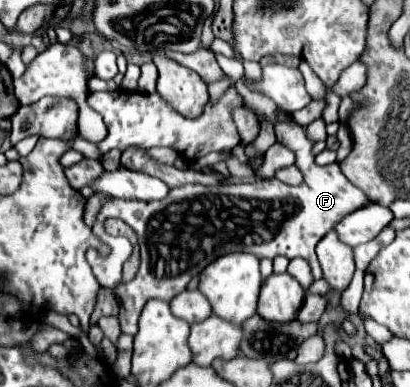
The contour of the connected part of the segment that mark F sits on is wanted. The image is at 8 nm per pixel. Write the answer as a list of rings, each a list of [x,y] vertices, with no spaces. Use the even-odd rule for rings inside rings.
[[[276,124],[276,138],[298,156],[298,166],[304,174],[300,186],[288,186],[276,178],[252,182],[252,184],[230,184],[200,186],[190,184],[172,188],[166,198],[154,202],[140,200],[108,200],[104,202],[94,234],[106,242],[104,222],[108,218],[124,220],[138,234],[142,250],[142,266],[132,282],[122,284],[122,268],[116,266],[116,258],[100,258],[94,248],[86,252],[86,260],[100,286],[114,288],[120,306],[120,326],[126,334],[138,332],[138,318],[144,304],[150,298],[166,300],[186,290],[186,284],[198,276],[210,262],[228,252],[250,252],[256,258],[302,256],[310,262],[314,278],[322,278],[322,270],[316,258],[316,244],[350,212],[368,204],[362,190],[350,184],[340,166],[316,166],[312,153],[314,143],[306,140],[306,128],[298,124]],[[198,216],[198,220],[196,220]],[[188,272],[188,274],[186,274]]]

